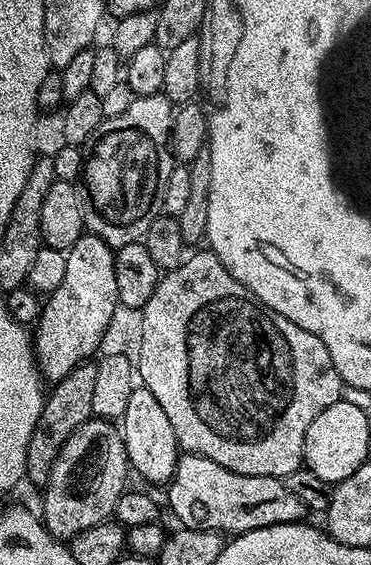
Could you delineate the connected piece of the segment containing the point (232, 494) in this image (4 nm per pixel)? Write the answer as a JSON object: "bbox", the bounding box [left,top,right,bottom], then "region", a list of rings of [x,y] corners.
{"bbox":[166,454,306,537],"region":[[[181,454],[172,474],[172,482],[167,484],[166,491],[168,491],[168,503],[172,506],[173,513],[181,519],[179,522],[183,526],[202,529],[203,531],[219,531],[232,537],[270,525],[298,523],[306,515],[305,505],[298,497],[290,493],[290,490],[284,484],[284,480],[234,473],[201,455]]]}

